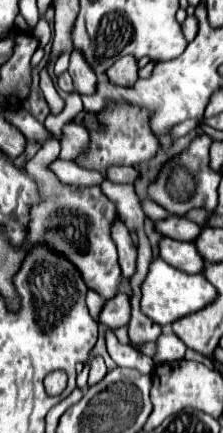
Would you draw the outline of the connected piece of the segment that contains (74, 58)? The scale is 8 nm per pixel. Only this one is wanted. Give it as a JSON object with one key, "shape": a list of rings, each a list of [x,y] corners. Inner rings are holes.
{"shape":[[[73,50],[71,52],[71,66],[69,66],[69,74],[73,76],[75,82],[75,90],[79,94],[93,94],[95,90],[95,72],[89,66],[89,62],[85,62],[85,58],[81,56],[81,50]]]}

